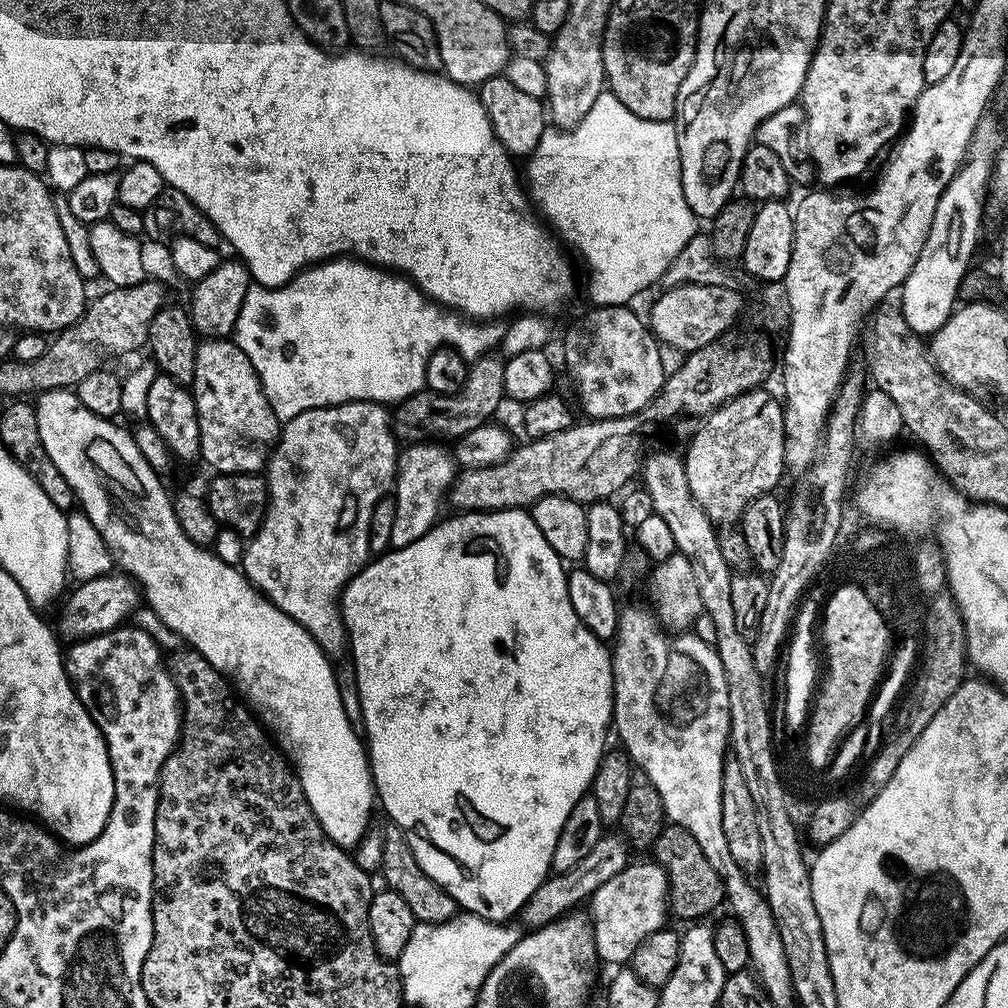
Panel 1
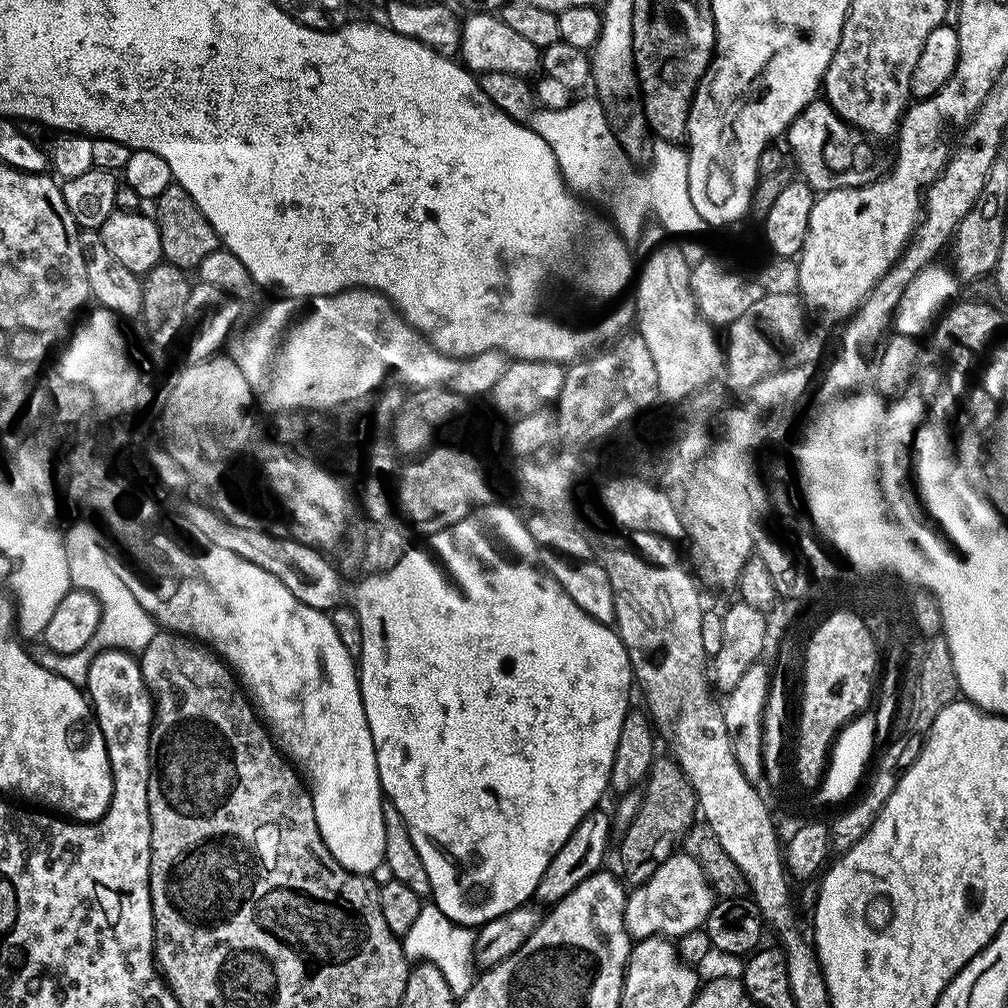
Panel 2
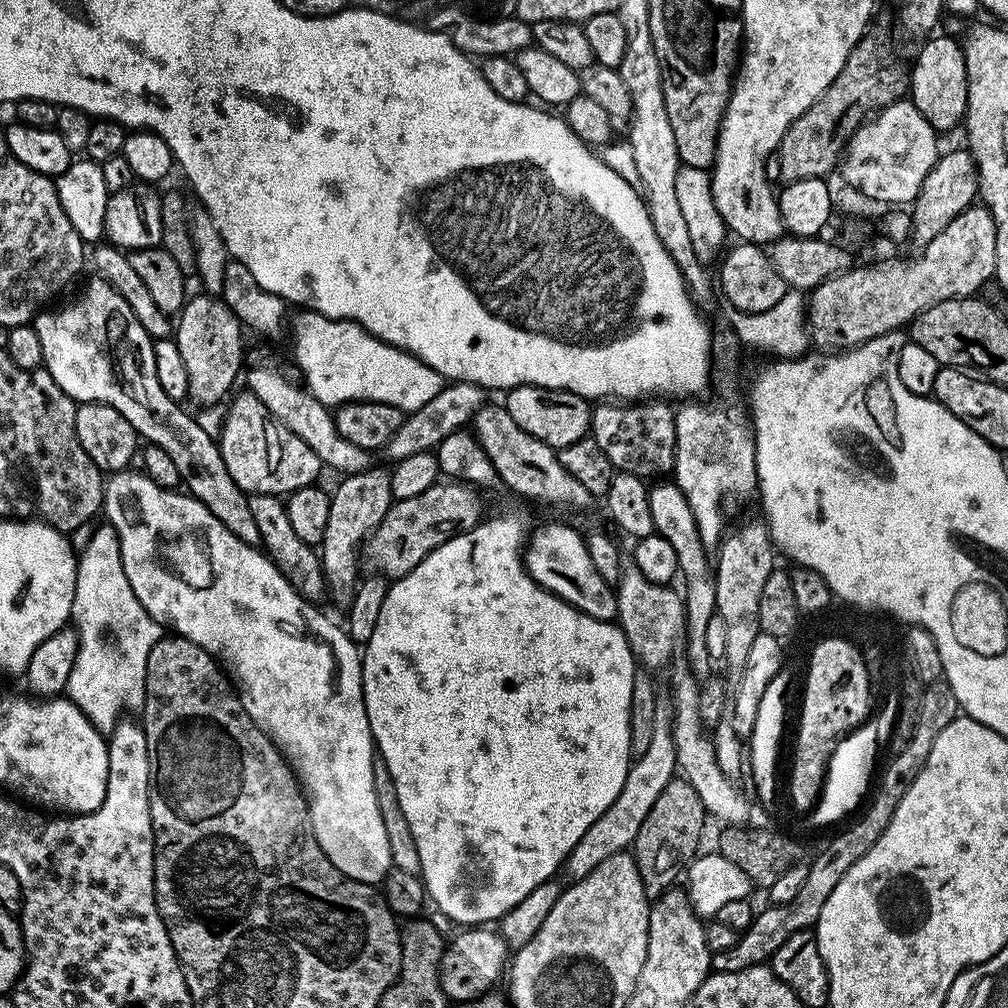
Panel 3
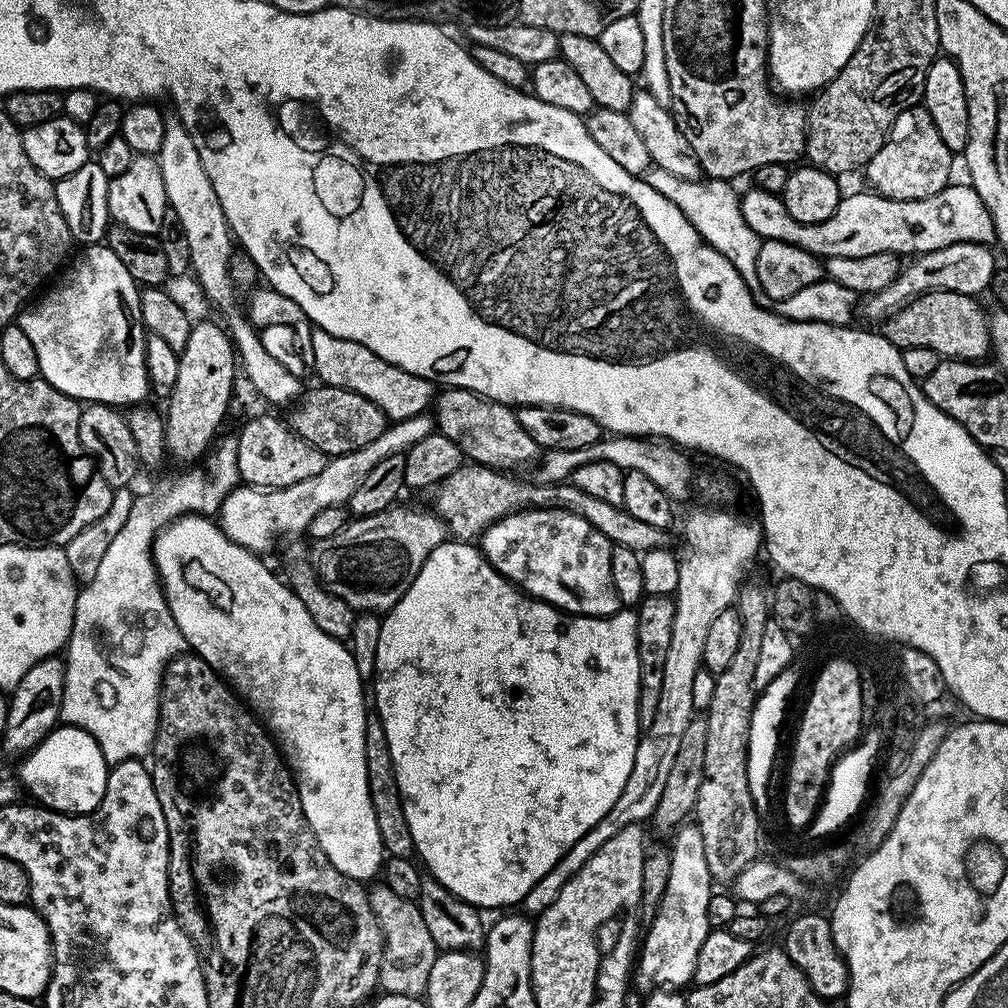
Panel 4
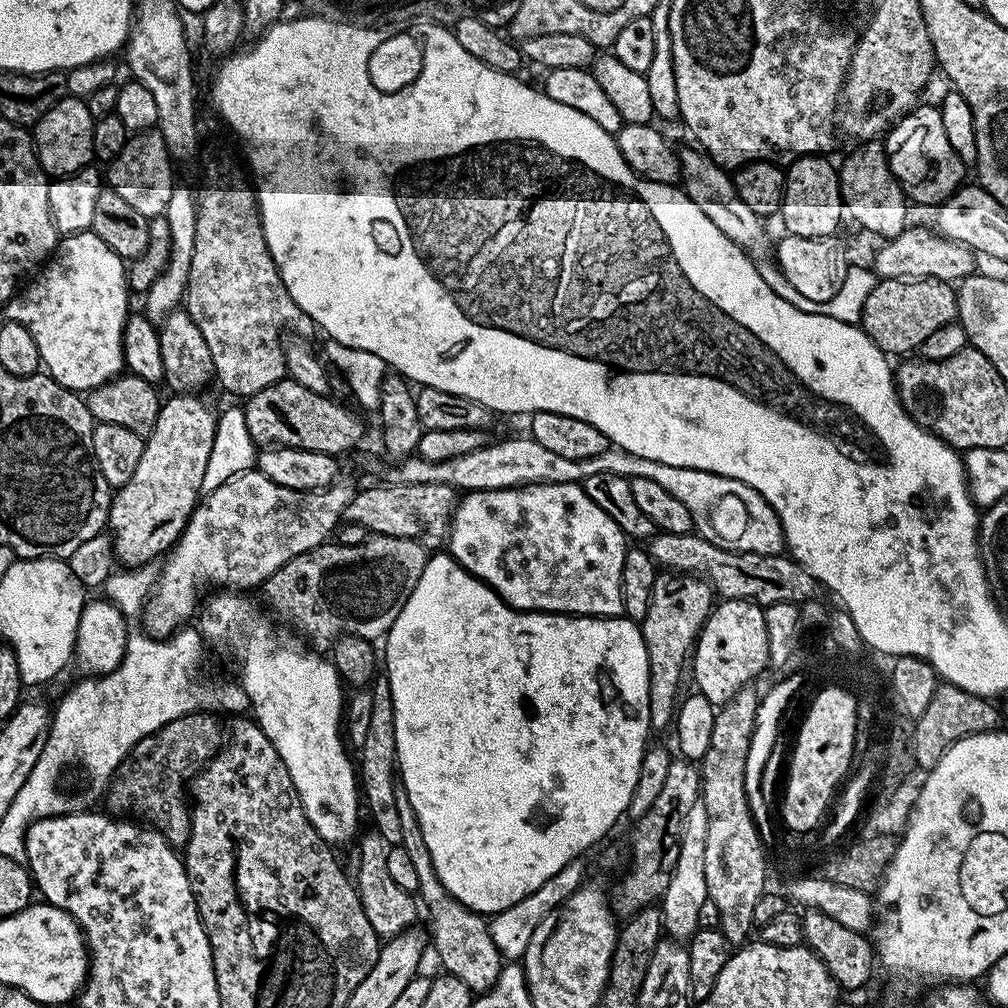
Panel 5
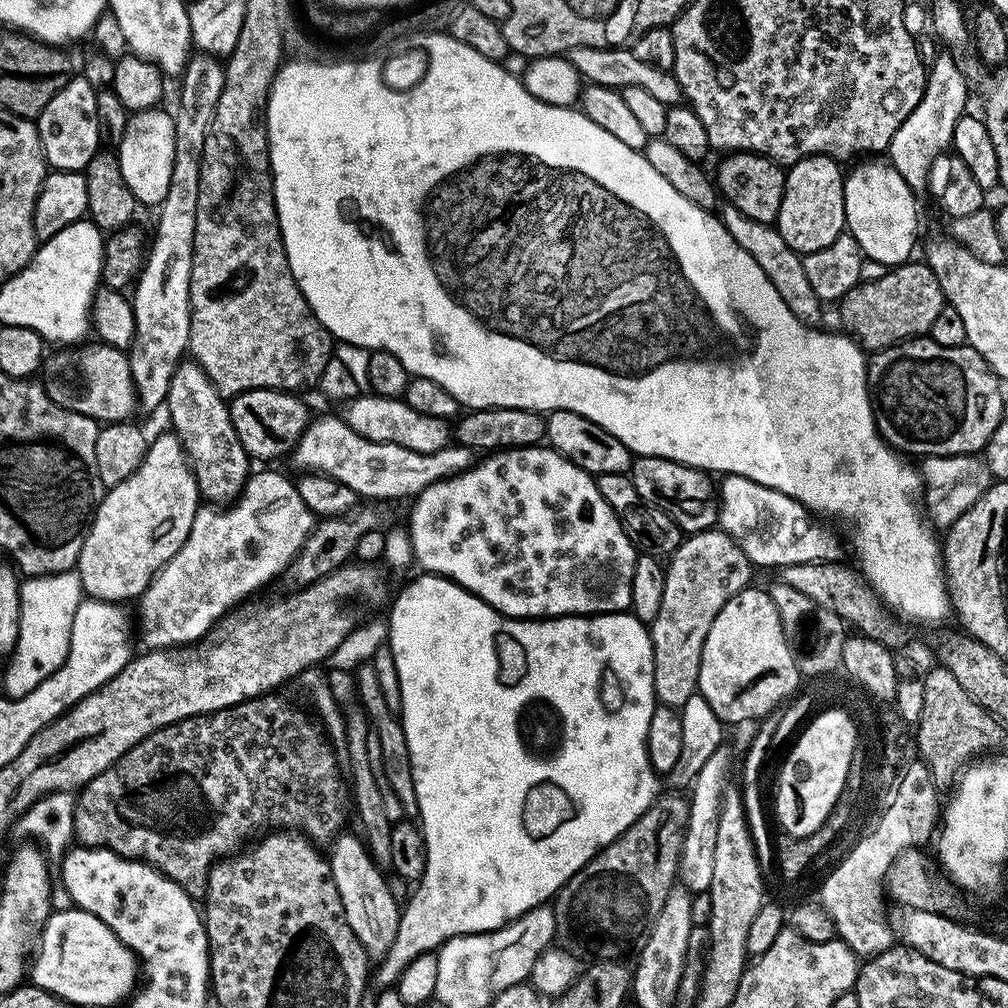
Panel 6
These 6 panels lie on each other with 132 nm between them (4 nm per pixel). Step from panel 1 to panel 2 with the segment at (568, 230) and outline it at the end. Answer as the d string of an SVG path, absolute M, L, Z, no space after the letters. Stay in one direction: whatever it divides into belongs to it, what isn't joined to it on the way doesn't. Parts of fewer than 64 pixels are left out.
M577 99L562 110L540 108L532 113L530 121L530 127L544 139L550 150L554 150L558 170L569 189L581 198L597 200L616 231L625 238L639 237L651 212L656 215L653 216L655 223L665 233L696 236L705 231L704 220L698 210L694 210L694 202L690 202L687 151L679 143L657 139L656 145L650 148L652 165L639 176L628 165L631 164L629 157L624 155L603 104L599 99L591 99Z

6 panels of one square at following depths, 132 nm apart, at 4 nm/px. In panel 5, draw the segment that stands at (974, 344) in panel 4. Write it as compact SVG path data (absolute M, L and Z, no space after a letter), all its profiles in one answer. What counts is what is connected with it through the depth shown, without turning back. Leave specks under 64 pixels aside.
M877 279L858 324L885 354L912 354L930 334L956 319L956 288L949 281Z

